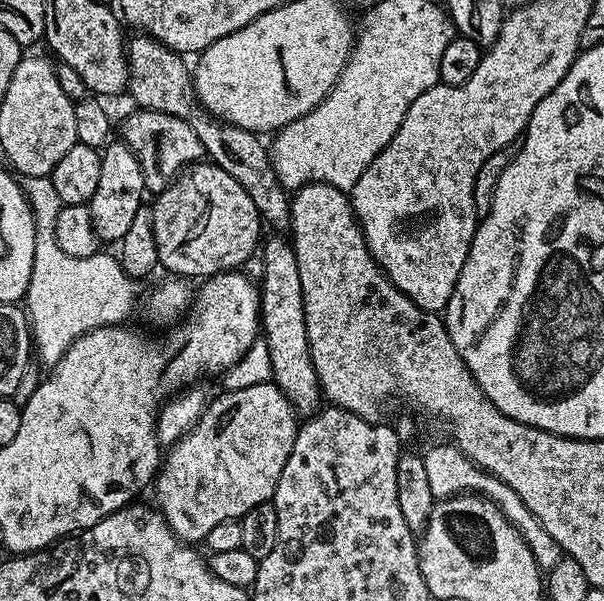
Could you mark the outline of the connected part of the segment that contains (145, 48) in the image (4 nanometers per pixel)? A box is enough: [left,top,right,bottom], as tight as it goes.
[125,33,231,152]

